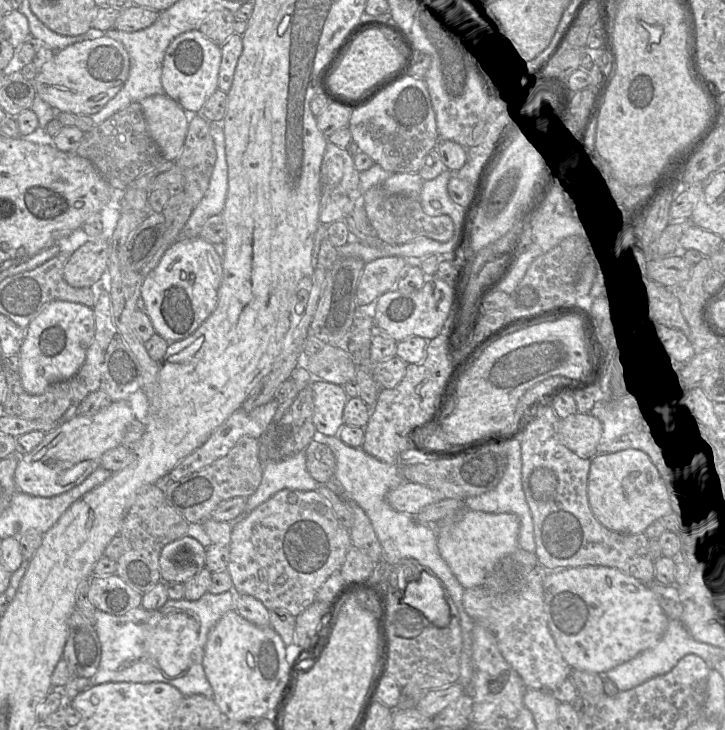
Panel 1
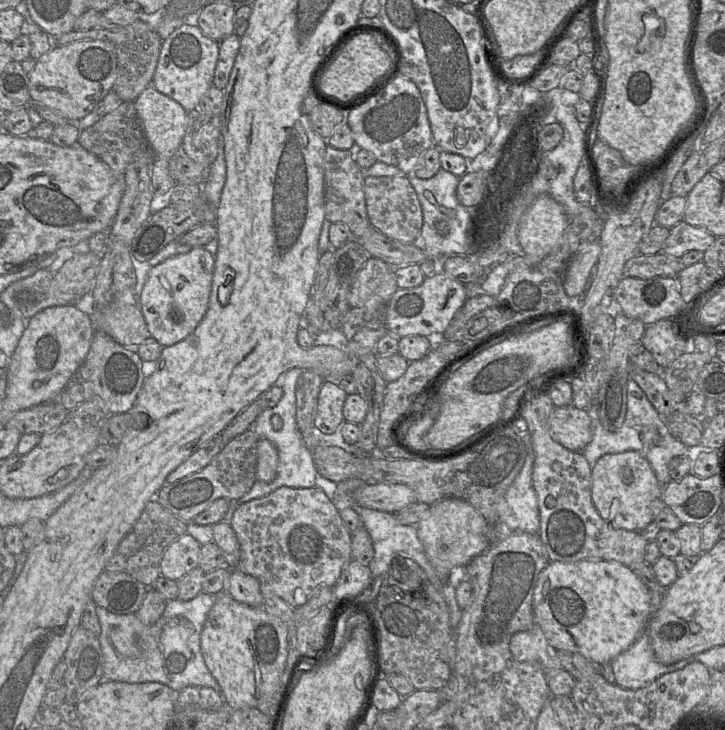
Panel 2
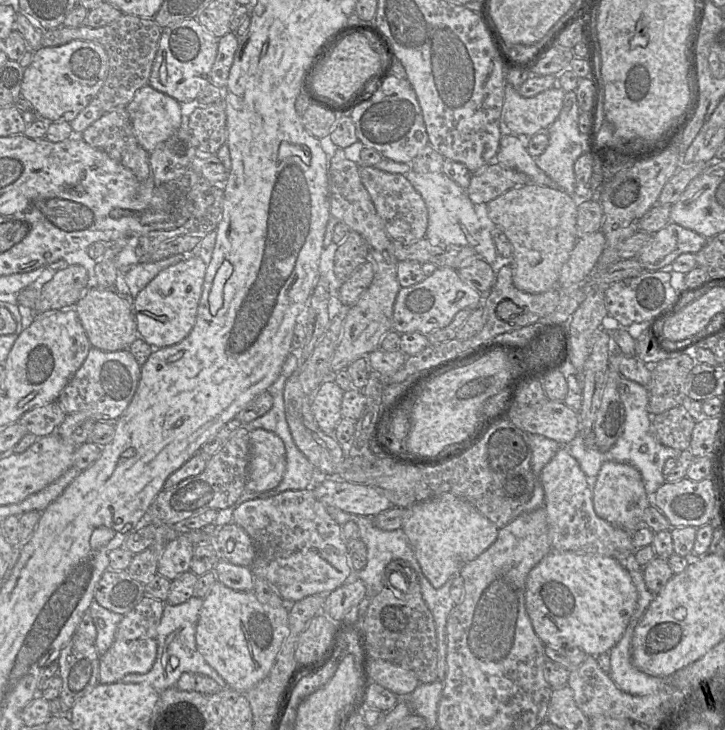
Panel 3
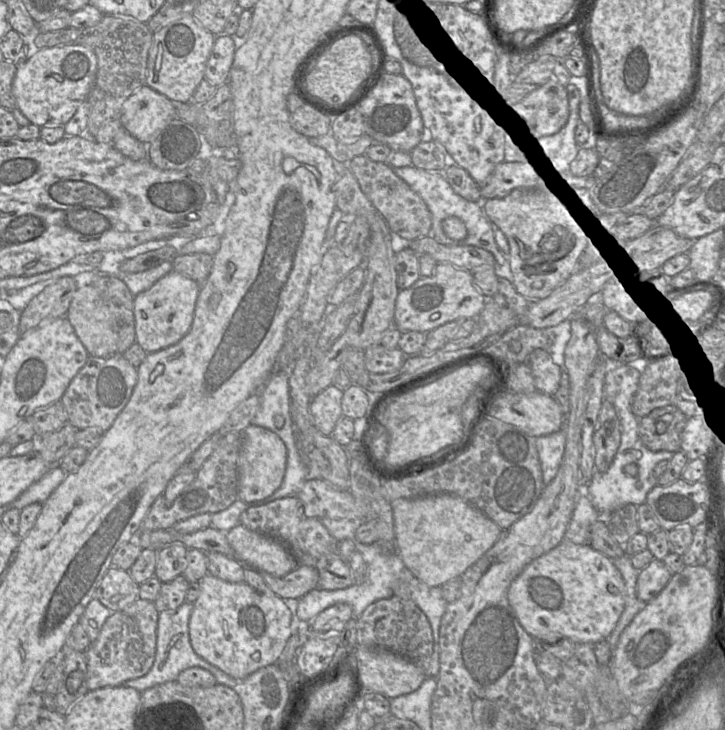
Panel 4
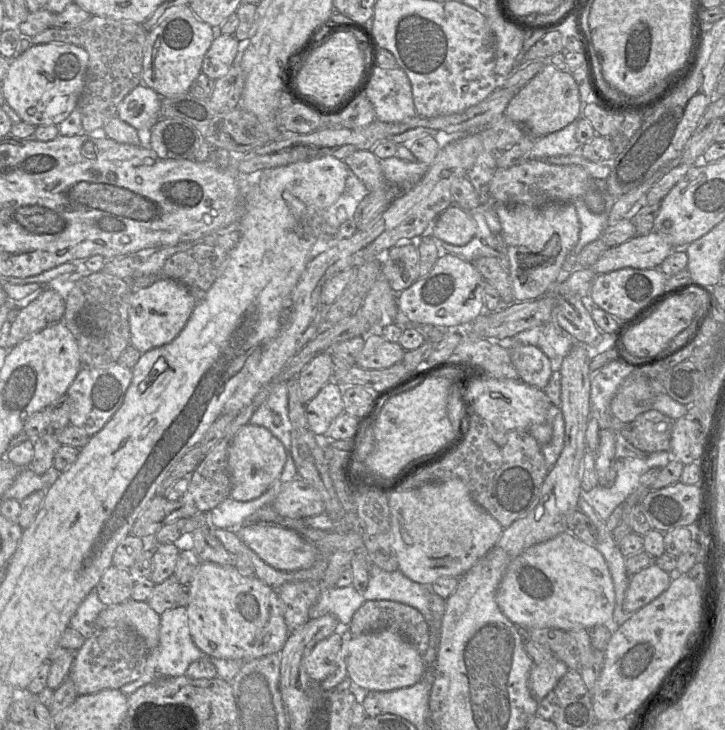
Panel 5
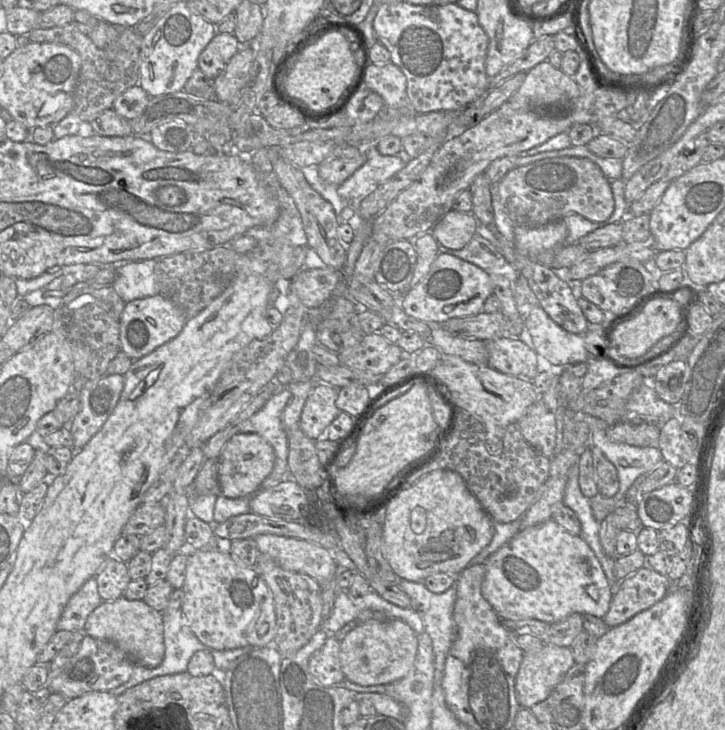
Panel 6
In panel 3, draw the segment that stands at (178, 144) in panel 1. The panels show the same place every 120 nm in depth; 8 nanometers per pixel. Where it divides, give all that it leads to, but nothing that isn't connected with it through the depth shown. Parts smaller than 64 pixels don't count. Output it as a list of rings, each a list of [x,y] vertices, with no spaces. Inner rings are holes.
[[[148,83],[136,91],[126,109],[137,142],[148,153],[181,126],[180,103]]]

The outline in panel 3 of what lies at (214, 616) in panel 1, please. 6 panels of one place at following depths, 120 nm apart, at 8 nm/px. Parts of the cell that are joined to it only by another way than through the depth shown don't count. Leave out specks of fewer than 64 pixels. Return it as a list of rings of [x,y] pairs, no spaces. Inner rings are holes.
[[[194,596],[178,605],[165,603],[160,624],[157,628],[157,653],[152,668],[144,674],[127,674],[122,678],[121,682],[131,684],[145,683],[152,686],[156,691],[162,692],[175,687],[180,676],[185,672],[190,672],[203,674],[213,679],[221,689],[227,689],[227,683],[204,660],[196,647],[195,633],[202,603],[203,599]],[[95,599],[91,602],[88,612],[97,631],[94,645],[98,654],[102,656],[113,644],[116,630],[123,615],[100,606]]]

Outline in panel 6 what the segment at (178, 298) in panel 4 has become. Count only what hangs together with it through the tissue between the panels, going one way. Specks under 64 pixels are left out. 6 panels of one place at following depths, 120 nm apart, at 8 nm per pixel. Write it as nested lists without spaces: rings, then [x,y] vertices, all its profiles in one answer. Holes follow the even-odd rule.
[[[161,294],[127,302],[120,316],[121,350],[132,360],[139,359],[175,338],[186,320],[181,310]]]

